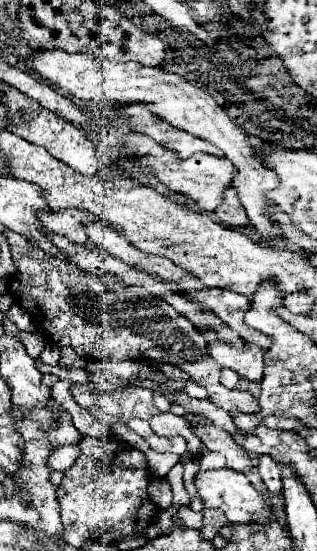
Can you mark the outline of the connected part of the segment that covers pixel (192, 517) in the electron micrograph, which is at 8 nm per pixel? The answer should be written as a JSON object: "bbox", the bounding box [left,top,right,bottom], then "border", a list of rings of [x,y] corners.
{"bbox":[178,507,202,529],"border":[[[180,507],[178,517],[182,519],[184,527],[192,527],[192,529],[200,529],[202,527],[202,513],[196,513],[196,511],[190,511],[186,507]]]}

